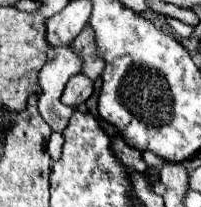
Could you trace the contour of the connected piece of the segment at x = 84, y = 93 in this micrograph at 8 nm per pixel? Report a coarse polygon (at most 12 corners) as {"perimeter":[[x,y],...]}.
{"perimeter":[[83,74],[67,82],[61,102],[75,108],[93,94],[93,82]]}

